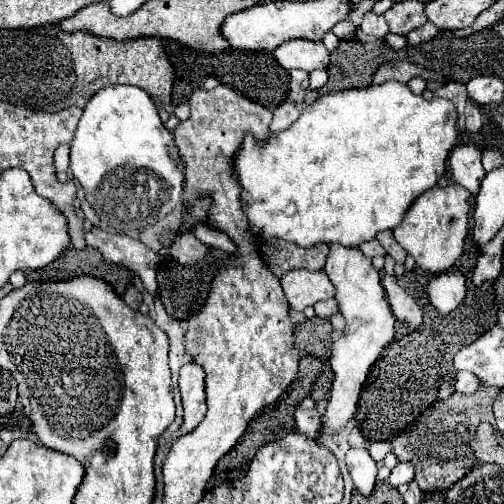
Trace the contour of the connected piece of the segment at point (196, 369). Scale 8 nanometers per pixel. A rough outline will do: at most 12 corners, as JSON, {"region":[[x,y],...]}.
{"region":[[180,368],[184,422],[176,436],[192,432],[206,416],[204,370]]}

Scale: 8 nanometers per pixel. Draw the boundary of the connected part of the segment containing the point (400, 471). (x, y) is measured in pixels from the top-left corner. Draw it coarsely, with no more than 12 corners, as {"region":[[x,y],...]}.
{"region":[[398,462],[388,482],[392,486],[408,484],[414,478],[410,462]]}

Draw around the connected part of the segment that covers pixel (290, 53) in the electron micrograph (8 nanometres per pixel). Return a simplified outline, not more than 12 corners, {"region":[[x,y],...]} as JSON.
{"region":[[288,40],[274,50],[282,68],[328,68],[322,42]]}

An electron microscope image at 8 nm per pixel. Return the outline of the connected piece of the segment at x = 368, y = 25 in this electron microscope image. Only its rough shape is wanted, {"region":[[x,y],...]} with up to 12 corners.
{"region":[[366,12],[360,30],[384,38],[390,28],[384,16]]}

